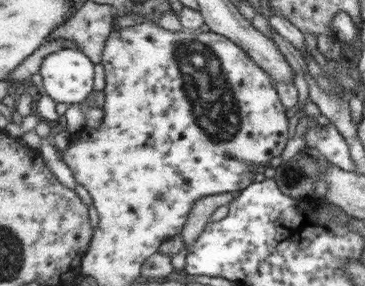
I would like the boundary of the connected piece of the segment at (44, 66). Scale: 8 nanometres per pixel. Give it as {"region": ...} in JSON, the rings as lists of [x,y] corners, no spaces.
{"region":[[[73,44],[47,55],[39,68],[45,93],[58,103],[80,103],[94,90],[94,62]]]}

